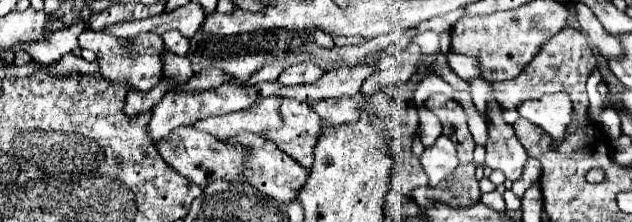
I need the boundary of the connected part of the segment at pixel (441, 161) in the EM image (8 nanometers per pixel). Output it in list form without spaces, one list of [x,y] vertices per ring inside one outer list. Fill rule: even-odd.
[[[442,134],[432,146],[424,148],[420,164],[428,176],[428,186],[438,186],[444,176],[450,176],[458,166],[458,156],[452,140]]]

